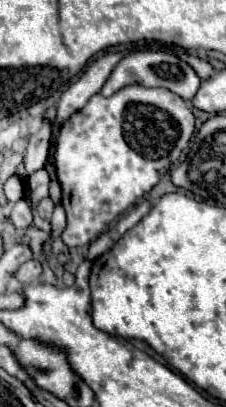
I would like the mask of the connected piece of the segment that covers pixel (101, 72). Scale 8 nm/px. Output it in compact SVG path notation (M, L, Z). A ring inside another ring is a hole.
M112 52L112 54L104 54L100 58L96 58L94 64L90 64L86 68L86 72L82 74L82 78L78 82L74 82L60 98L56 110L56 120L52 122L52 132L58 134L60 124L66 122L74 112L82 110L86 106L86 102L98 94L104 86L104 82L108 80L110 72L114 70L114 66L120 62L122 54L120 52Z

